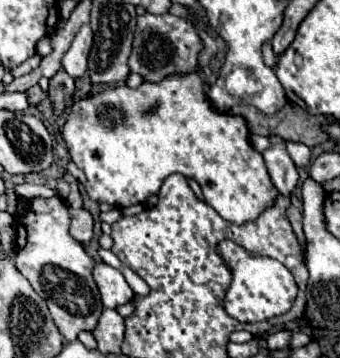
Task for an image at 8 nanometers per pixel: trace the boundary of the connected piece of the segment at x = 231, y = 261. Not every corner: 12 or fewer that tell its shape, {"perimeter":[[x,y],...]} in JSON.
{"perimeter":[[234,241],[216,253],[232,271],[230,317],[258,323],[292,307],[296,281],[280,261]]}

